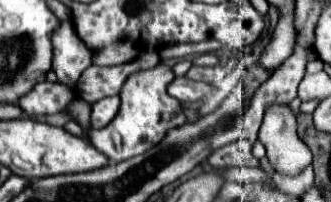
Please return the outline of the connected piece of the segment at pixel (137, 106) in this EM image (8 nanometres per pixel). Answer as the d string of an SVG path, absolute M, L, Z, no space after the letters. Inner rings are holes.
M165 63L129 75L119 93L121 107L115 119L107 127L89 133L89 141L93 143L93 147L101 151L111 163L119 163L139 153L145 153L145 149L153 147L155 135L165 135L169 129L183 125L185 115L181 113L181 105L167 93L167 85L173 81L173 77L173 71Z

